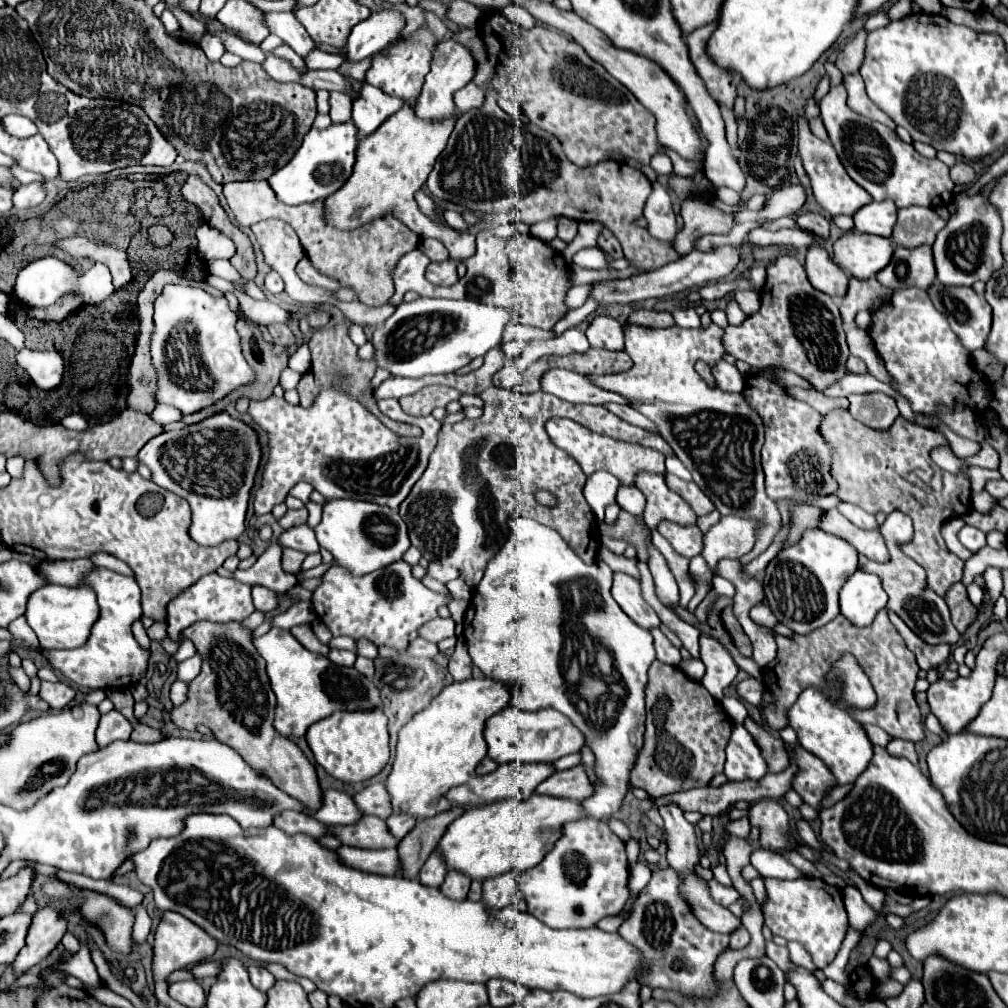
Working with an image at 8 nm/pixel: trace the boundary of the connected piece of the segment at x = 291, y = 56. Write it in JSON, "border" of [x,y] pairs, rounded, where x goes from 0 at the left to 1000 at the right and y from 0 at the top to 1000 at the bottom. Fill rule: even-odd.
{"border":[[[280,45],[280,47],[274,47],[272,51],[270,51],[272,55],[278,55],[280,59],[286,59],[286,63],[290,63],[290,66],[298,66],[298,70],[302,70],[302,61],[286,47],[286,45]]]}

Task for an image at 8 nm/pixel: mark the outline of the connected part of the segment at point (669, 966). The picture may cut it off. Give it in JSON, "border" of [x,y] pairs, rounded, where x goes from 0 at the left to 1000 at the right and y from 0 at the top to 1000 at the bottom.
{"border":[[[647,862],[645,876],[633,886],[629,902],[613,926],[621,936],[635,941],[637,959],[633,959],[633,965],[639,977],[671,981],[687,989],[704,989],[710,981],[708,953],[722,939],[722,930],[698,922],[673,890],[673,880],[675,868],[669,862]]]}

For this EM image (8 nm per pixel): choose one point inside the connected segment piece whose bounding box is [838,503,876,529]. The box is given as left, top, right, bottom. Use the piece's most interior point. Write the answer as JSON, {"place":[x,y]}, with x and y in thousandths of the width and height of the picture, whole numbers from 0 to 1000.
{"place":[851,512]}

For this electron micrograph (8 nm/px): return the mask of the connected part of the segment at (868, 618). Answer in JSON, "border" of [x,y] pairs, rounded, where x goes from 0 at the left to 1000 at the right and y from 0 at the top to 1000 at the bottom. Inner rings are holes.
{"border":[[[849,566],[833,586],[835,610],[849,622],[863,620],[879,598],[881,590],[873,578],[873,572],[867,568]]]}

